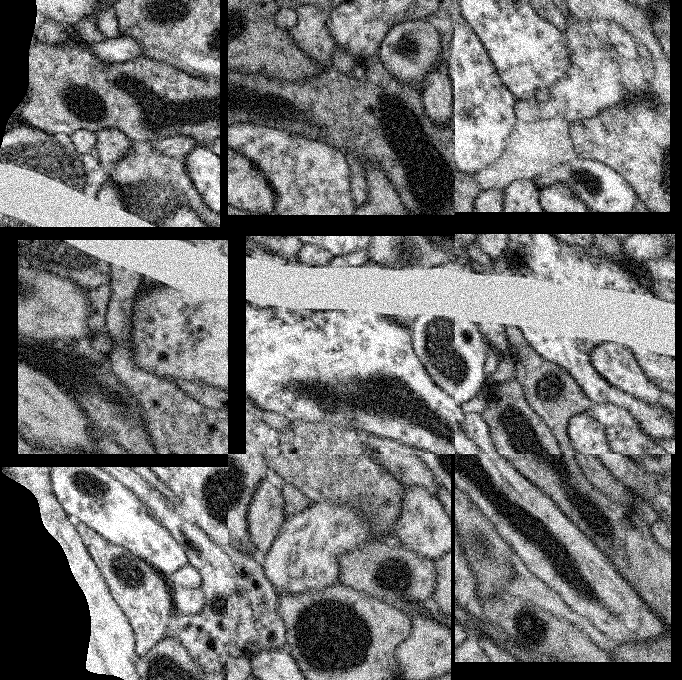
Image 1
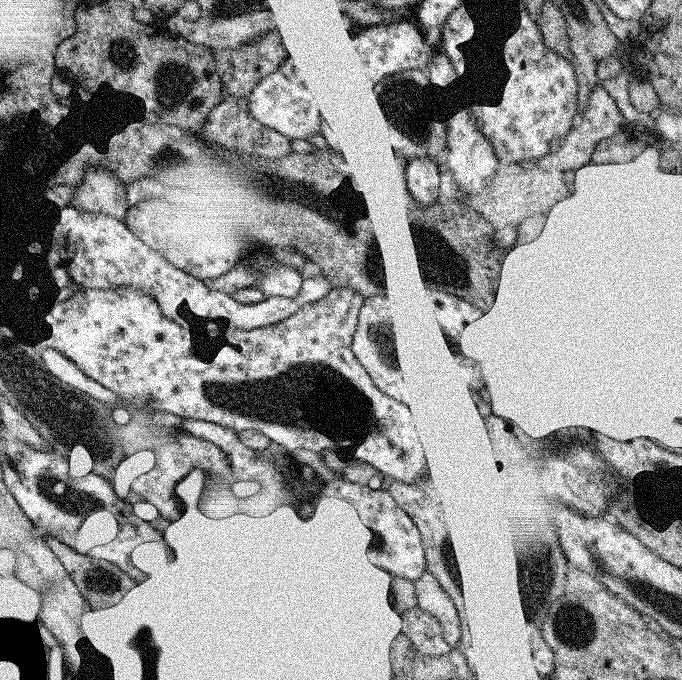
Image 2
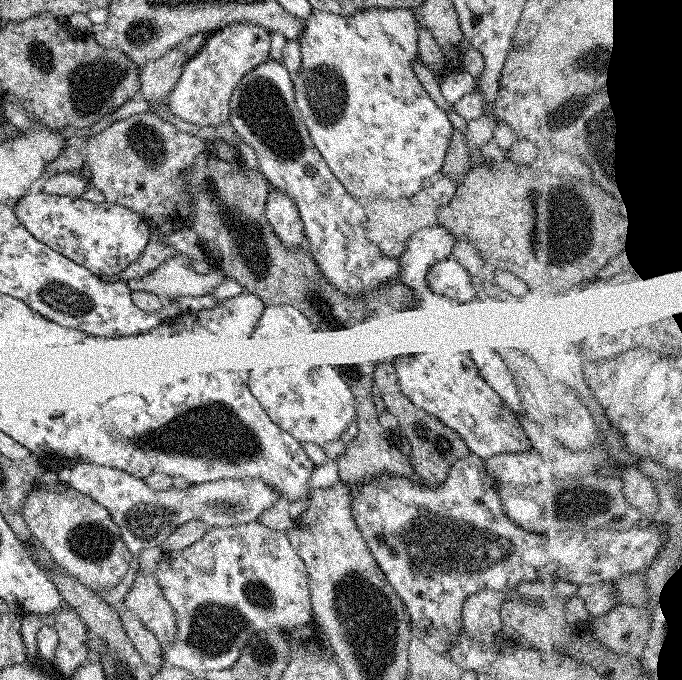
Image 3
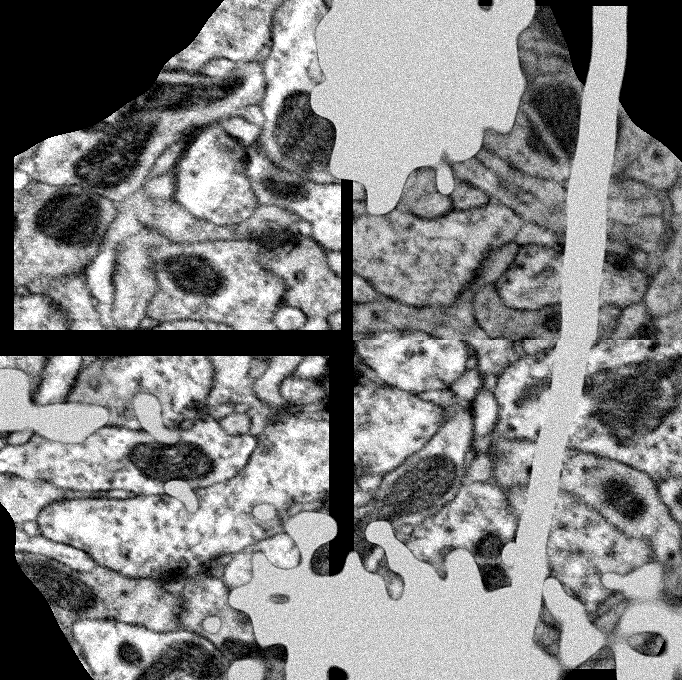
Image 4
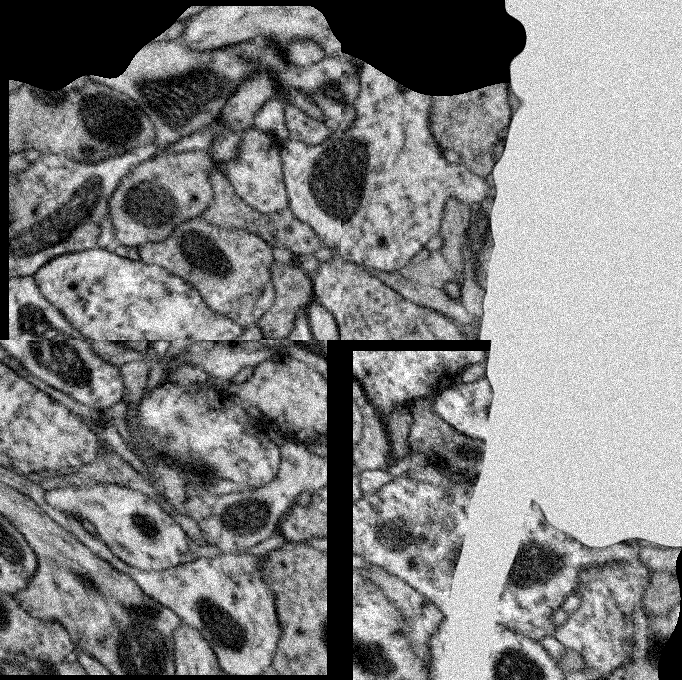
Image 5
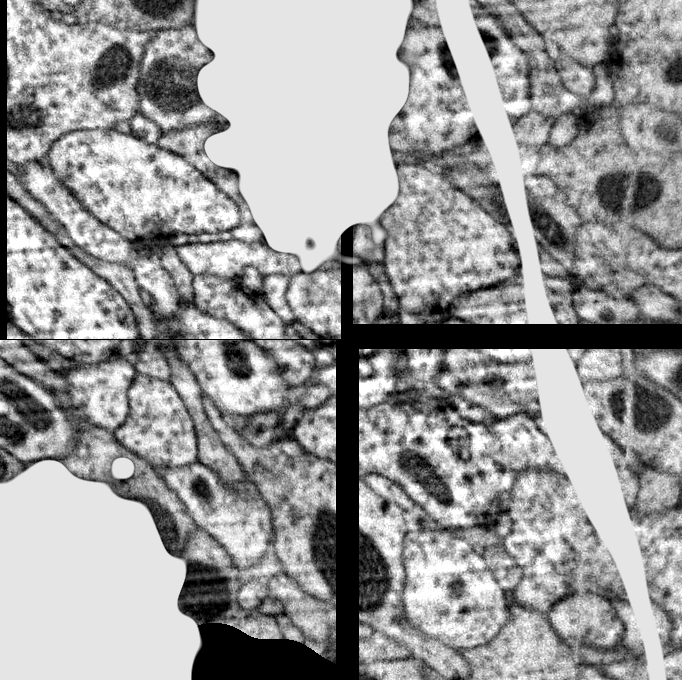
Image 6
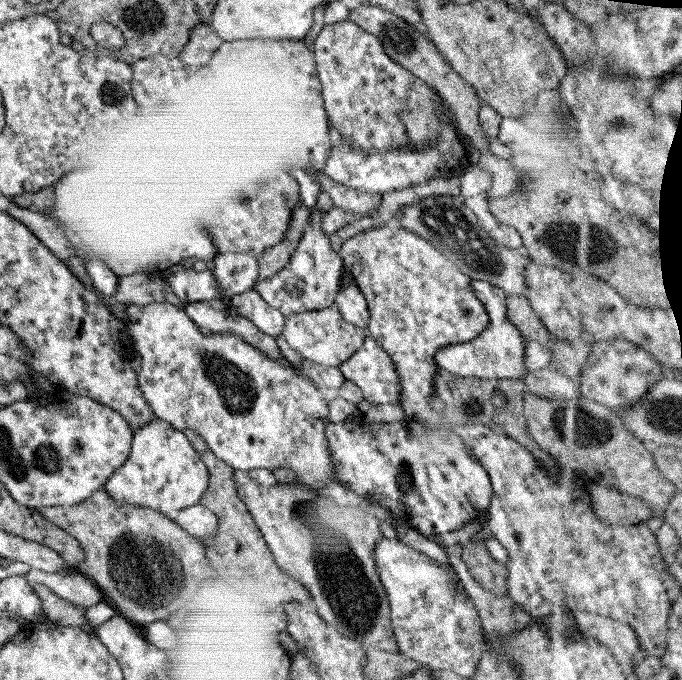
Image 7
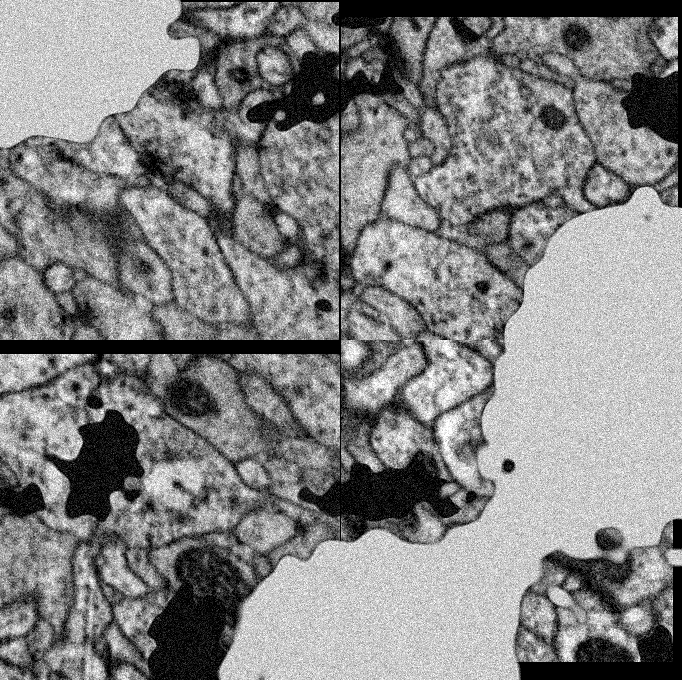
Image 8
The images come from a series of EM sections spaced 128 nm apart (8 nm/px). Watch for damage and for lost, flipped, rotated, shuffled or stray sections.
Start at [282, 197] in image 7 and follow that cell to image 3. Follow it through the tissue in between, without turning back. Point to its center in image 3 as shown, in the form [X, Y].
[137, 163]

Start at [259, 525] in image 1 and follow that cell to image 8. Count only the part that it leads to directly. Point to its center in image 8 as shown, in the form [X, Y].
[20, 323]

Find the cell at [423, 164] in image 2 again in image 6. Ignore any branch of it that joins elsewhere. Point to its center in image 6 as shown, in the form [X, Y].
[366, 242]

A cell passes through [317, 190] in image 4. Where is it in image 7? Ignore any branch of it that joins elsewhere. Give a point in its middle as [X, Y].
[417, 302]

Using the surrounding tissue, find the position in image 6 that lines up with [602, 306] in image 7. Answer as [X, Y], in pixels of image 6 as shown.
[642, 256]

